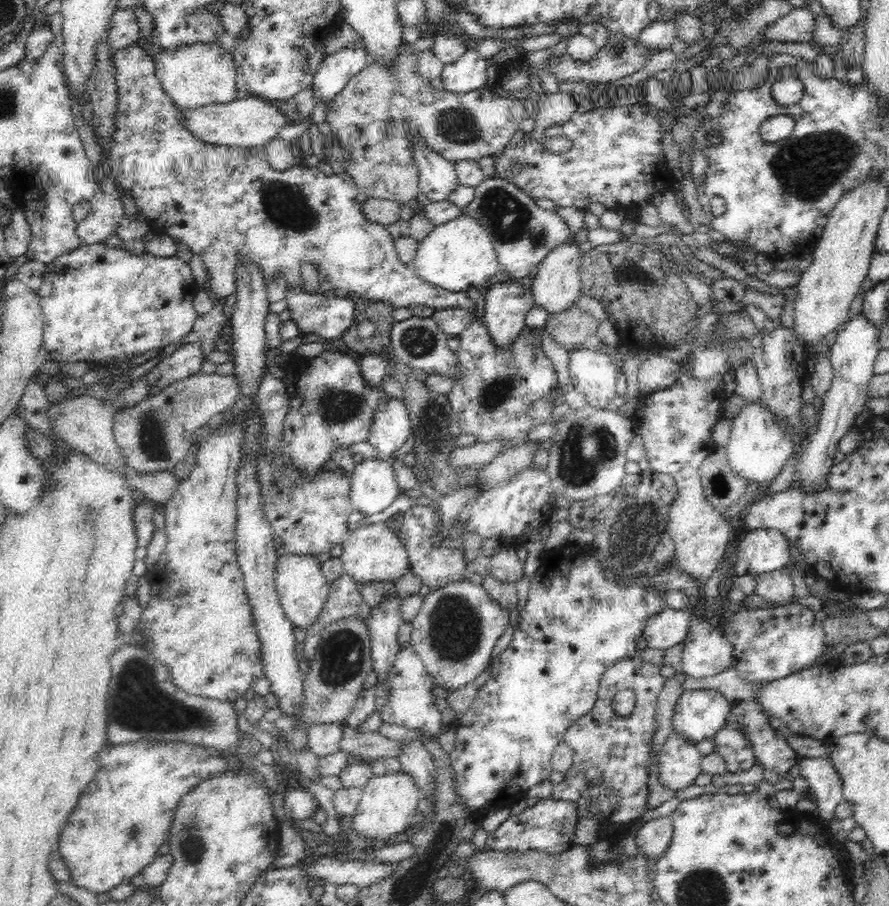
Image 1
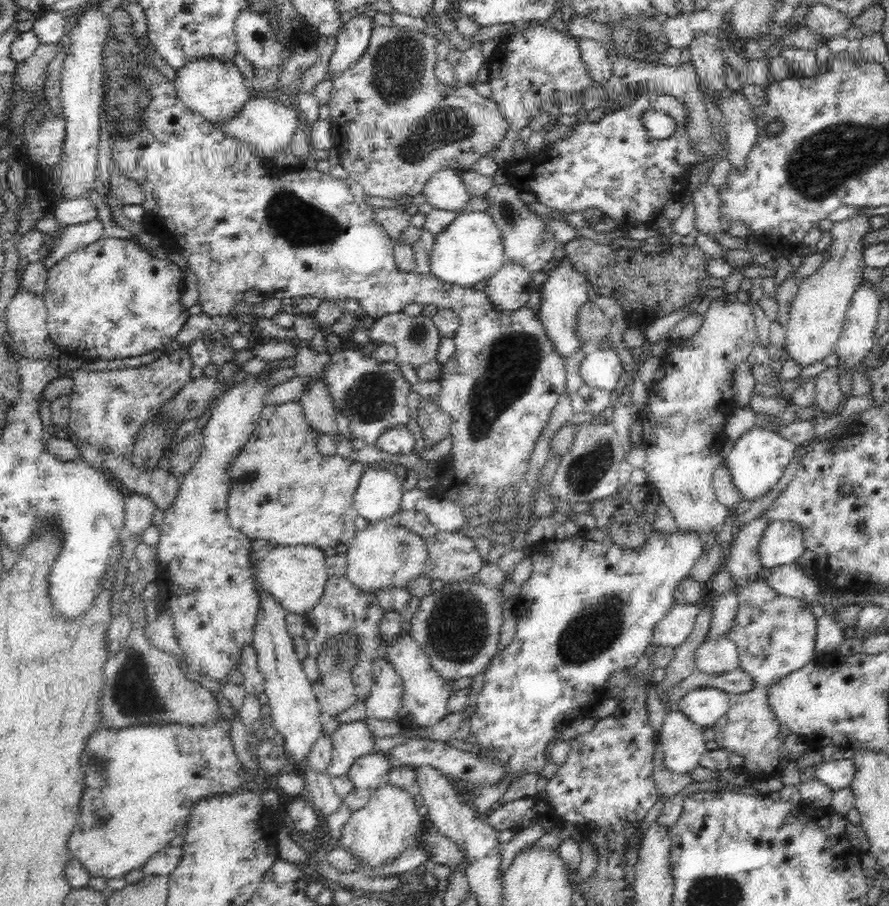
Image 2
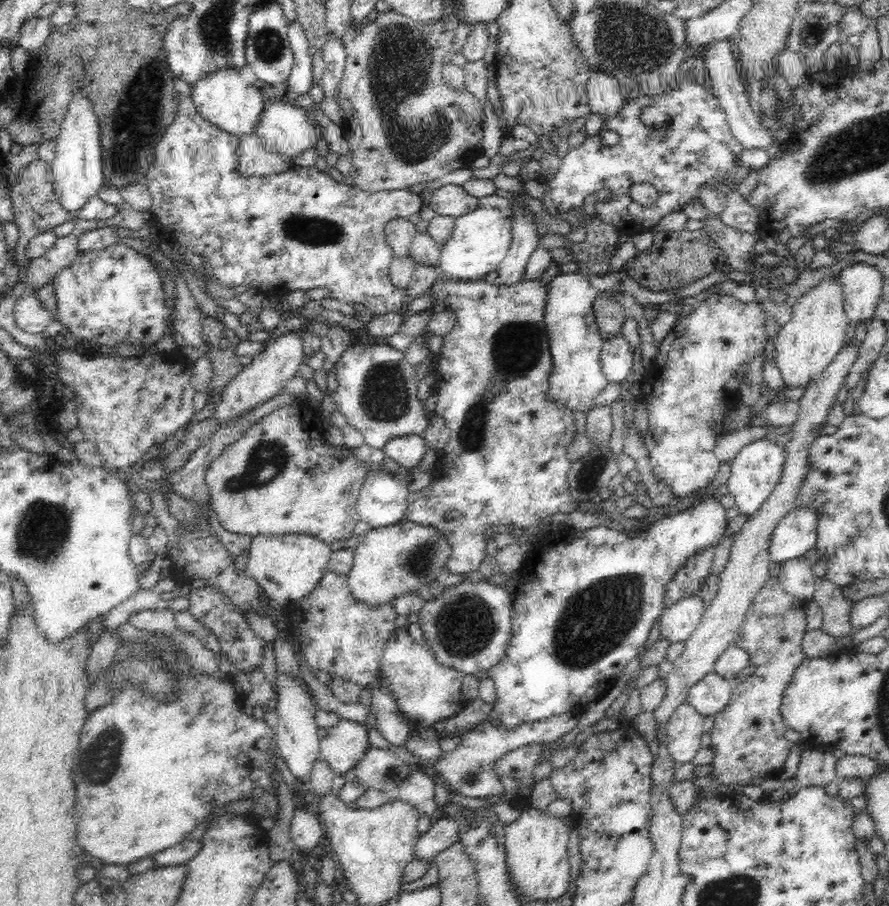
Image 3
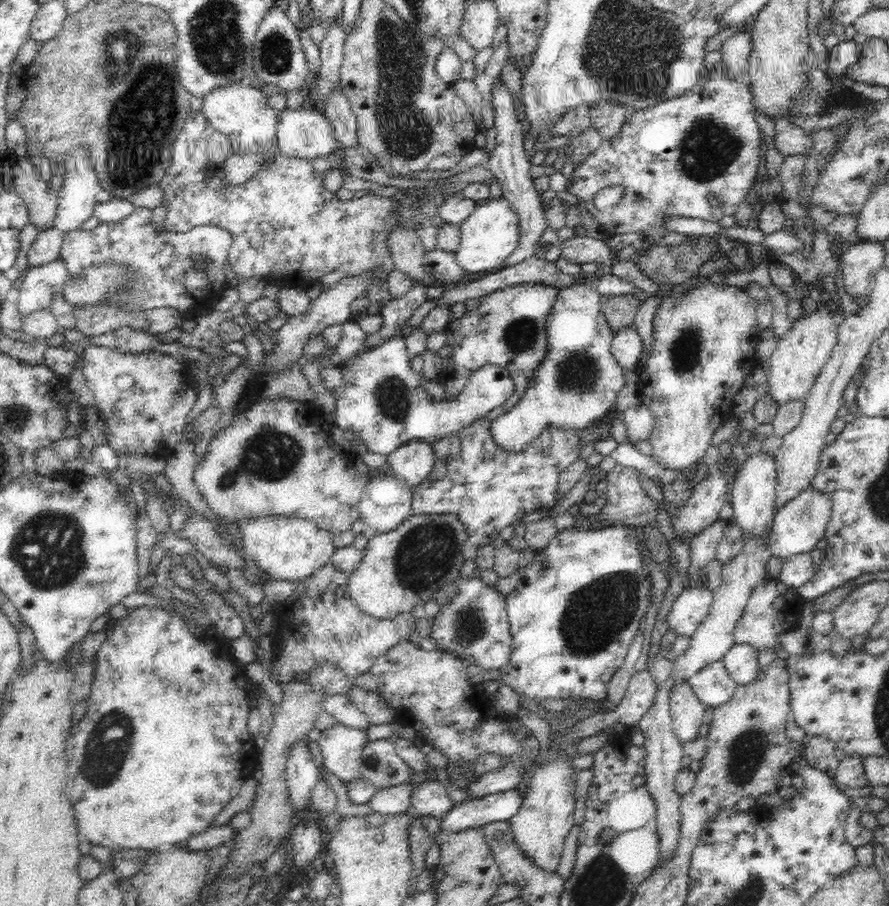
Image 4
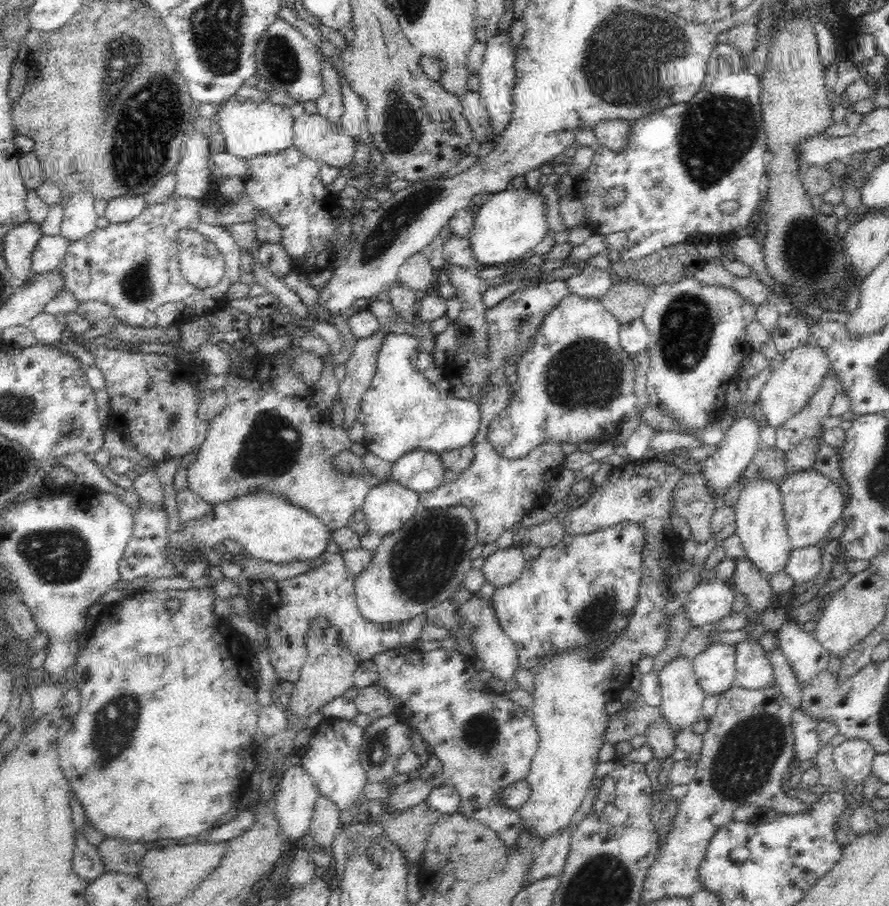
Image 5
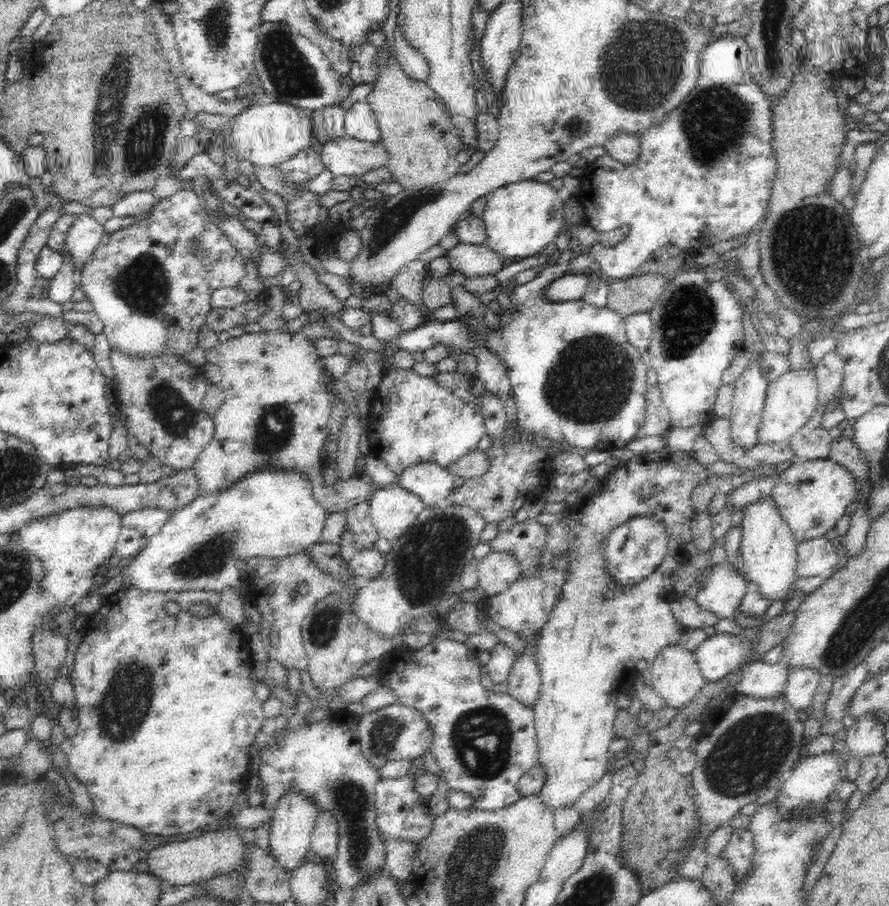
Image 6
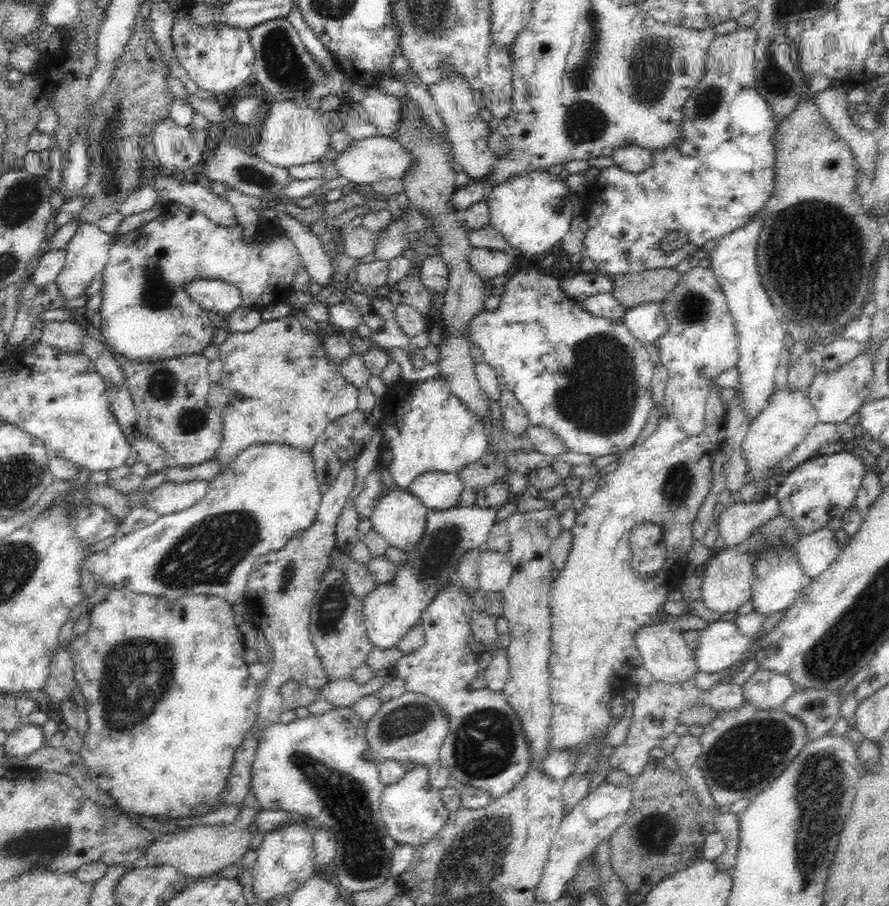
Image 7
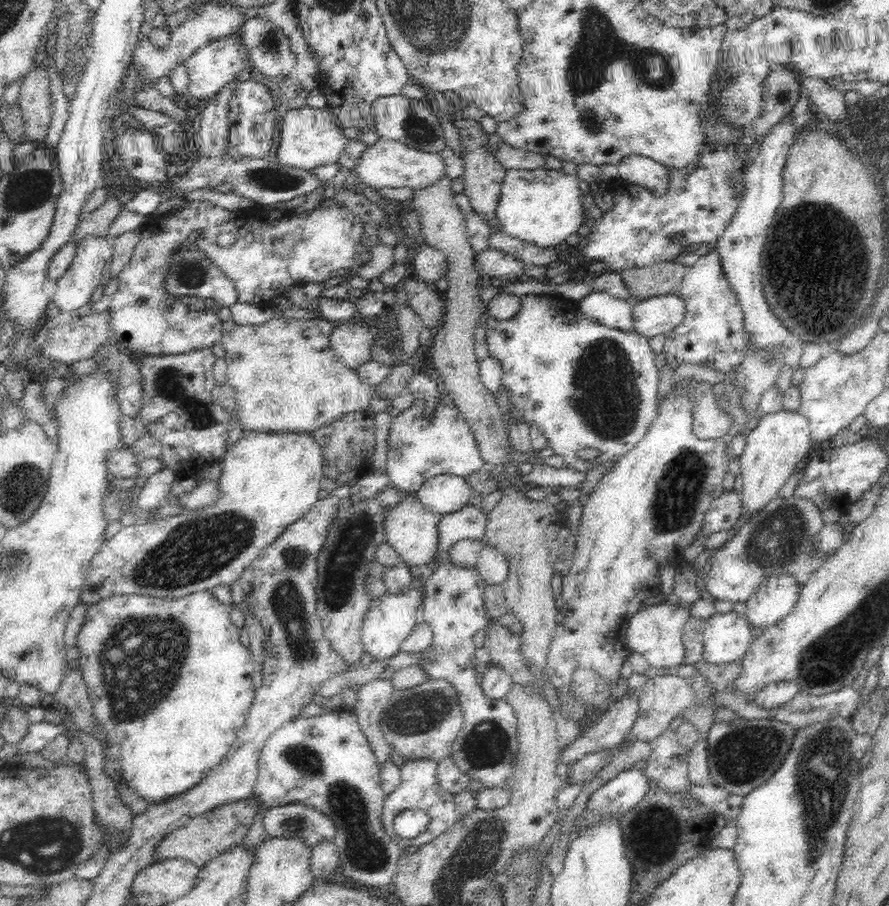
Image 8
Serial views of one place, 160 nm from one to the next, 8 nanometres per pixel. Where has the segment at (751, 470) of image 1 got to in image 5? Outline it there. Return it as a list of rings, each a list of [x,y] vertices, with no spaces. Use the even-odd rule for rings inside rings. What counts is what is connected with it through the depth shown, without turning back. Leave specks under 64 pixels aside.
[[[750,480],[741,487],[741,494],[735,505],[735,533],[740,537],[742,548],[747,558],[757,570],[766,577],[782,572],[788,564],[788,556],[792,552],[790,537],[784,522],[783,500],[779,489],[779,481]]]

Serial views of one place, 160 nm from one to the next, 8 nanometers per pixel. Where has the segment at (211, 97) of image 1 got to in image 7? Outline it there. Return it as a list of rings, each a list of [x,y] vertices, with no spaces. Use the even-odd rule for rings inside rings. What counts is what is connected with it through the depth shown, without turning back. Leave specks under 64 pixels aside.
[[[294,101],[271,104],[266,120],[261,125],[260,137],[254,142],[254,155],[278,168],[291,168],[317,162],[331,149],[331,133],[320,109]]]

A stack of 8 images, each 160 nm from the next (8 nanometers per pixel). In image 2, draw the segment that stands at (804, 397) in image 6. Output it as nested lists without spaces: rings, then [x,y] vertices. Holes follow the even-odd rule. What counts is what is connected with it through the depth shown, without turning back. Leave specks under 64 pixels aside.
[[[852,215],[835,222],[829,230],[831,245],[823,250],[824,254],[827,254],[827,262],[814,274],[801,280],[798,286],[785,326],[784,350],[788,358],[801,367],[822,362],[828,354],[836,350],[848,303],[852,300],[857,286],[865,280],[863,272],[866,268],[866,246],[863,245],[863,238],[872,231],[869,218],[866,215]]]

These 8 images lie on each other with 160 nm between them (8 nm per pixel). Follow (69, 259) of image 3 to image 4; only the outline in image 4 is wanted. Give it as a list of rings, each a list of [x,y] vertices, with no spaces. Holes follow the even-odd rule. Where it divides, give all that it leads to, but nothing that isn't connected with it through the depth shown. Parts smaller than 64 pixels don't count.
[[[60,258],[43,266],[28,267],[19,284],[17,309],[20,316],[48,309],[52,296],[63,294],[70,278],[66,264]]]

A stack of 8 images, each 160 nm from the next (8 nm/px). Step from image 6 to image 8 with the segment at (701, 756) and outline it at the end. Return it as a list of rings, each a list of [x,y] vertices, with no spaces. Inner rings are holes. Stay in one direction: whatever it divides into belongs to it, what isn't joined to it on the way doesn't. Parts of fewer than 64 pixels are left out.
[[[768,718],[715,722],[707,736],[711,781],[729,793],[745,797],[781,767],[792,748],[795,732],[796,728],[789,724]]]

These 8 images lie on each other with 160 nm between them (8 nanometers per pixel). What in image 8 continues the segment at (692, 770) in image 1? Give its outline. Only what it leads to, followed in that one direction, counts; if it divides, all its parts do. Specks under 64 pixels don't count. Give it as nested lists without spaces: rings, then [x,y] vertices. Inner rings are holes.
[[[665,601],[646,605],[640,612],[636,612],[632,618],[628,619],[628,628],[626,639],[628,640],[627,648],[632,652],[639,652],[647,660],[650,667],[672,669],[684,665],[683,656],[685,655],[684,626],[690,620],[691,614],[687,606],[678,606]]]

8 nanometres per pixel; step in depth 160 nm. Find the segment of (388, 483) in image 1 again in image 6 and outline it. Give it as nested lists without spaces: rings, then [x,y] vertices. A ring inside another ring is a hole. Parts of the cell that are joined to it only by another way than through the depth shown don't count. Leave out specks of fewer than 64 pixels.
[[[397,482],[376,487],[368,502],[377,534],[392,543],[414,526],[416,518],[426,507],[420,498]]]

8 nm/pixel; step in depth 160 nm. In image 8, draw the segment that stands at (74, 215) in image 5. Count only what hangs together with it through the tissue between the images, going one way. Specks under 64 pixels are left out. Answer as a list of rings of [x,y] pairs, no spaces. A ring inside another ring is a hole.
[[[86,236],[80,242],[76,242],[76,257],[68,271],[57,281],[57,291],[53,296],[51,307],[56,311],[74,312],[82,306],[86,306],[92,298],[92,294],[100,285],[102,270],[107,262],[113,258],[112,239],[108,236],[98,238],[97,236]]]

